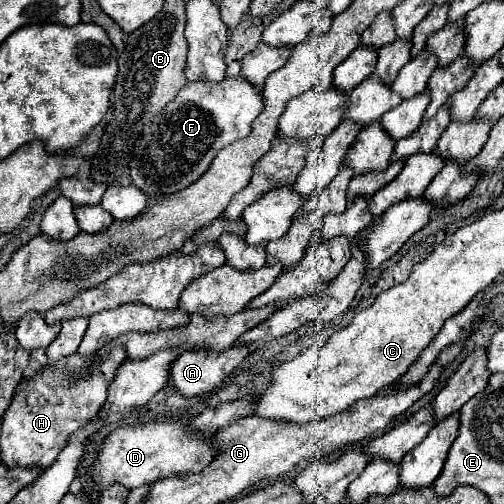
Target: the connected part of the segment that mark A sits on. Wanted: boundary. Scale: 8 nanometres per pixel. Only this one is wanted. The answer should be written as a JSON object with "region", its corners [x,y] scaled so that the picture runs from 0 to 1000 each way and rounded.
{"region":[[[454,688],[438,700],[403,700],[403,696],[363,696],[335,728],[335,760],[351,772],[363,788],[391,788],[407,780],[423,780],[438,768],[446,748],[482,716],[482,708],[494,700],[490,688]]]}

